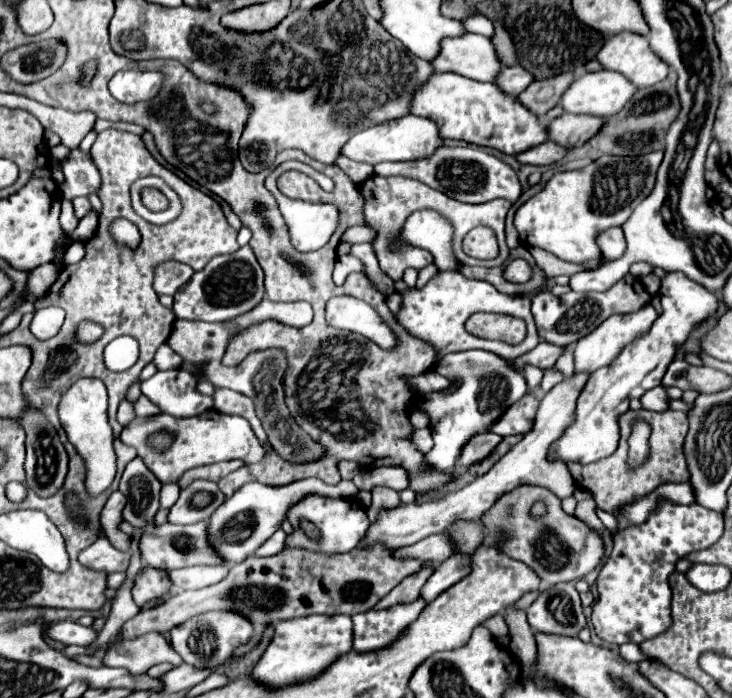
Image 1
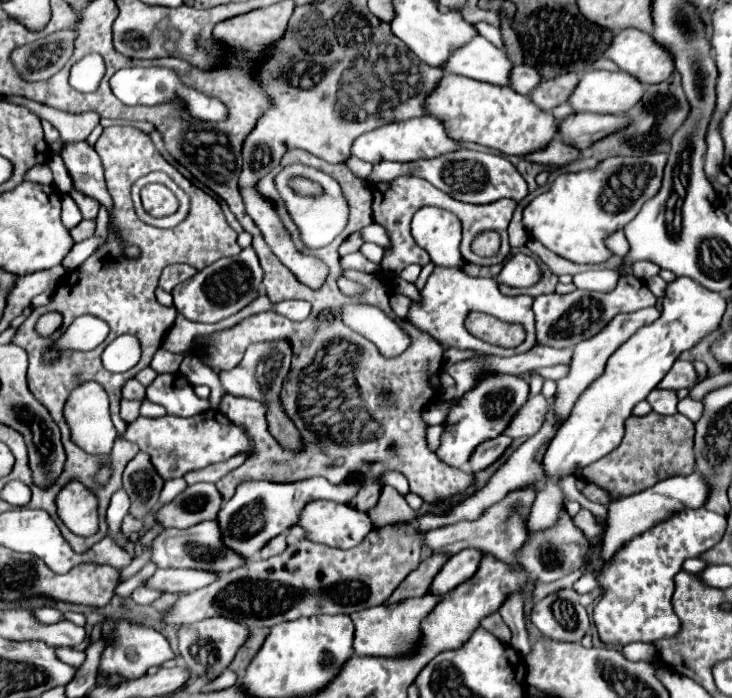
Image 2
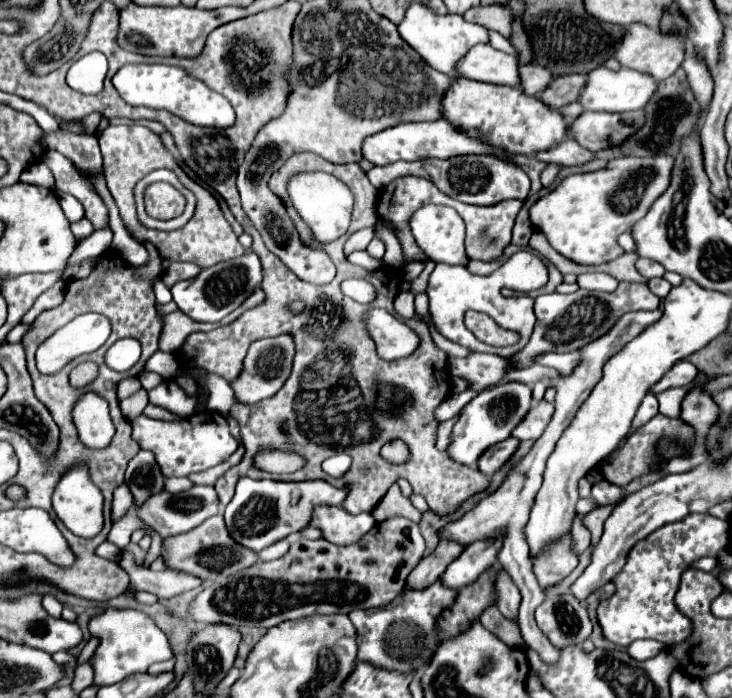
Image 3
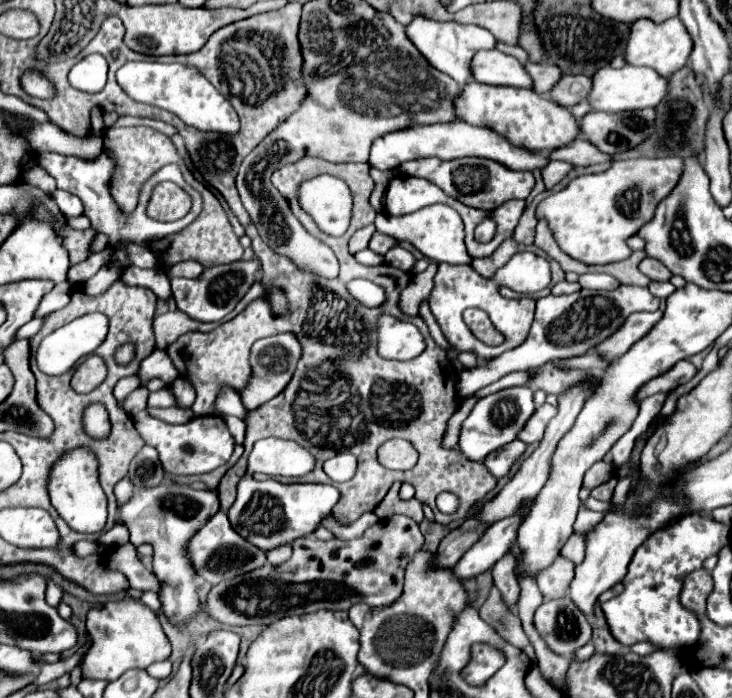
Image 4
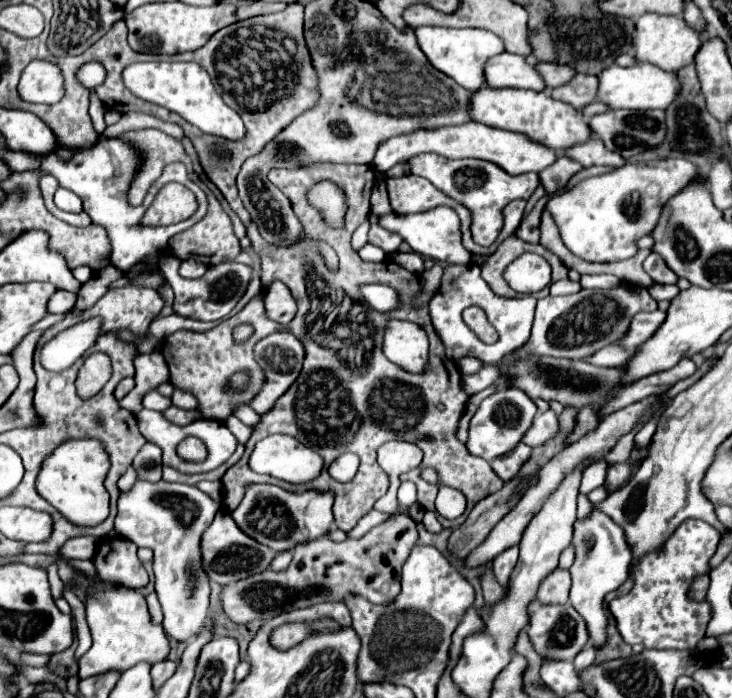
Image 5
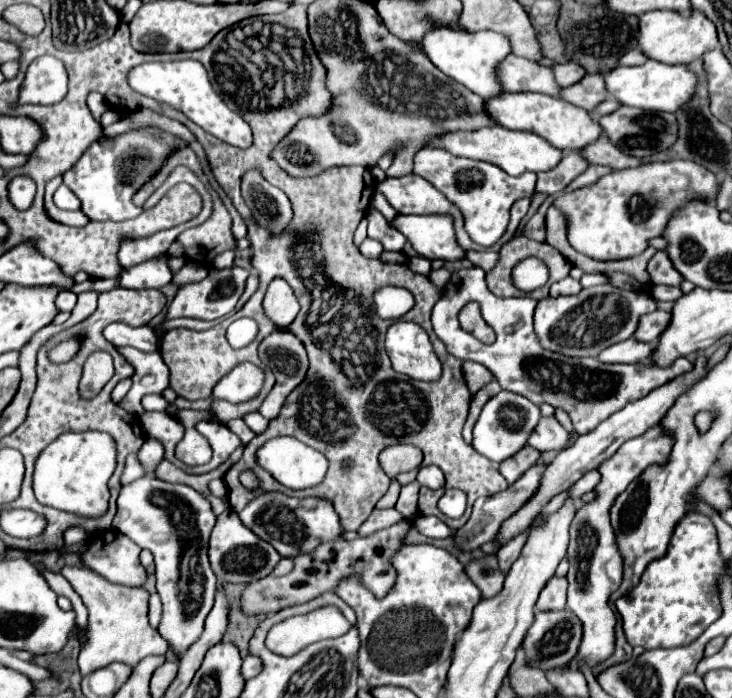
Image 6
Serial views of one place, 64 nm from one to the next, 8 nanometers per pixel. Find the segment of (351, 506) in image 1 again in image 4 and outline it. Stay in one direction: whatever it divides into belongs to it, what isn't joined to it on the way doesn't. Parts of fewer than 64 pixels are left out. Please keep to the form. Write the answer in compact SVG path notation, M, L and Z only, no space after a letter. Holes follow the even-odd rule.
M368 512L368 514L362 514L356 522L352 524L342 524L338 522L332 514L326 516L322 520L322 526L328 528L336 540L354 540L354 538L360 538L372 524L378 522L378 516L374 512Z

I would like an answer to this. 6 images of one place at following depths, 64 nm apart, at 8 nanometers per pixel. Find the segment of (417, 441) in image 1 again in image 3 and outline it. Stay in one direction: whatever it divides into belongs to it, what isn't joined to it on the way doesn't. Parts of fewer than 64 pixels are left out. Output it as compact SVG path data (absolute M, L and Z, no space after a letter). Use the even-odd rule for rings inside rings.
M452 418L452 420L448 420L448 422L442 422L442 424L438 424L438 430L436 430L436 448L438 450L446 450L448 448L448 444L450 444L450 432L452 432L452 424L454 424L456 420Z

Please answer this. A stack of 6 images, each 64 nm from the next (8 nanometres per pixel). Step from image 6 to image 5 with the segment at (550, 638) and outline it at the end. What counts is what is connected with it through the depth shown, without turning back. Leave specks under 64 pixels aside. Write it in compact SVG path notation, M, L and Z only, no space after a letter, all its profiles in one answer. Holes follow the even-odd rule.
M540 604L532 610L530 614L530 626L528 626L528 636L536 648L536 652L544 658L554 658L554 660L574 660L574 656L586 646L588 642L588 628L586 628L586 622L584 618L580 618L580 614L572 608L572 604Z

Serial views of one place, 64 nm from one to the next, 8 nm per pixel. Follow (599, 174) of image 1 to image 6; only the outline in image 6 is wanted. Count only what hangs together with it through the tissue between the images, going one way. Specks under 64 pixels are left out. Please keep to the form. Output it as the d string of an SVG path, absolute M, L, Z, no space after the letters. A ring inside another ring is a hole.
M670 160L612 170L586 188L558 196L554 208L558 208L566 220L566 238L574 250L594 260L624 260L640 254L648 238L660 236L668 216L672 216L684 200L696 196L710 200L714 194L716 176L708 168L692 160Z

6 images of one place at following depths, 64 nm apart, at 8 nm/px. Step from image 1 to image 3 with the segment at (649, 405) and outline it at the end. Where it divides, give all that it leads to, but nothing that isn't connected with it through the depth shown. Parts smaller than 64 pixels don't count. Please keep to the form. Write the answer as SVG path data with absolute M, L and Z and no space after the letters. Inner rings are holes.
M690 386L684 388L672 388L668 392L660 392L656 394L656 400L659 404L659 413L670 418L678 418L680 415L680 402L684 398L684 394L688 392Z

